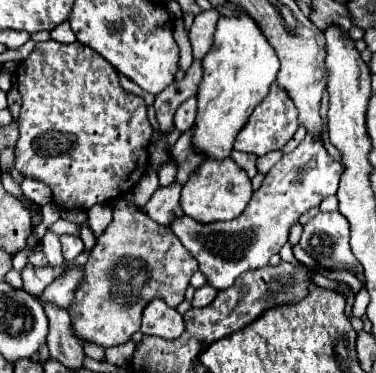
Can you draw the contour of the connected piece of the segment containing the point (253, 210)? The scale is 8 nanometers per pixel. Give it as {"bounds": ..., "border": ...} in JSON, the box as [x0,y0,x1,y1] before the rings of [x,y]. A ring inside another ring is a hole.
{"bounds":[171,135,343,291],"border":[[[307,135],[265,175],[263,185],[253,193],[239,219],[231,223],[195,223],[189,215],[181,215],[171,223],[171,231],[199,261],[199,271],[205,275],[207,285],[221,291],[231,287],[239,275],[267,267],[271,255],[279,253],[287,243],[289,229],[299,217],[311,207],[317,207],[325,197],[335,195],[339,175],[343,175],[343,165],[327,153],[323,141]]]}

